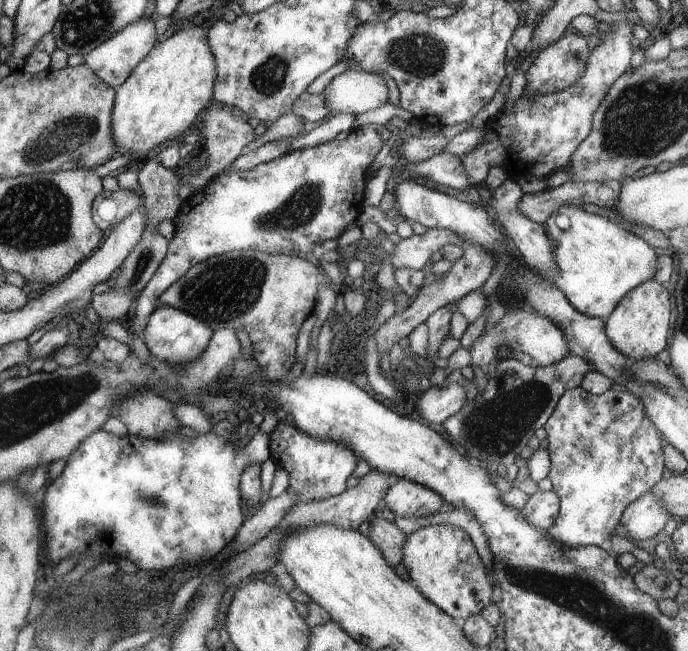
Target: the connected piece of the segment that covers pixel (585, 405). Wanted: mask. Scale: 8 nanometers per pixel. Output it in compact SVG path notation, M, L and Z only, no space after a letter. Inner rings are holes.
M581 386L562 394L542 427L547 432L547 451L551 460L548 476L553 491L562 501L559 516L555 524L547 528L547 533L566 548L588 545L600 547L620 526L623 512L628 506L662 478L665 467L662 456L663 433L649 416L644 400L632 391L610 389L604 394L593 395Z

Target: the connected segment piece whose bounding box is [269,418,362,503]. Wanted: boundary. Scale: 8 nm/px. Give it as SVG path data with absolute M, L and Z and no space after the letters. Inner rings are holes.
M282 418L269 434L269 440L271 458L276 461L278 467L288 472L287 491L305 503L330 499L346 491L347 481L357 462L362 460L354 451L344 448L343 445L334 441L318 441L296 426L286 424Z

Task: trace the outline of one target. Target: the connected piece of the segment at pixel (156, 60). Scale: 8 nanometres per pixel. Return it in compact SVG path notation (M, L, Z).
M200 20L185 26L167 40L156 42L154 48L136 65L127 79L115 88L115 104L111 118L112 140L118 156L130 156L131 160L144 158L160 144L178 138L188 130L202 108L213 99L212 86L216 80L216 61L208 42L208 30L200 26Z

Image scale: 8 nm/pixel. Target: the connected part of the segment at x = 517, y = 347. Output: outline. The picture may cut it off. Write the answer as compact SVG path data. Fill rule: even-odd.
M521 306L511 313L506 312L495 326L492 326L490 330L484 332L475 340L470 350L470 366L478 366L485 371L496 359L497 352L504 345L511 348L512 358L531 367L549 367L570 355L569 344L563 330L548 317L540 316L534 310L525 306Z

